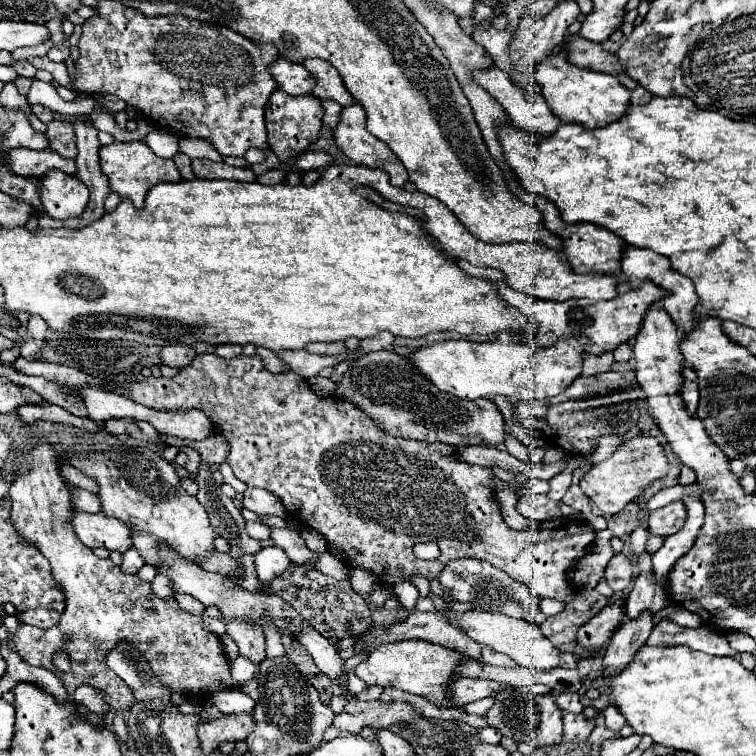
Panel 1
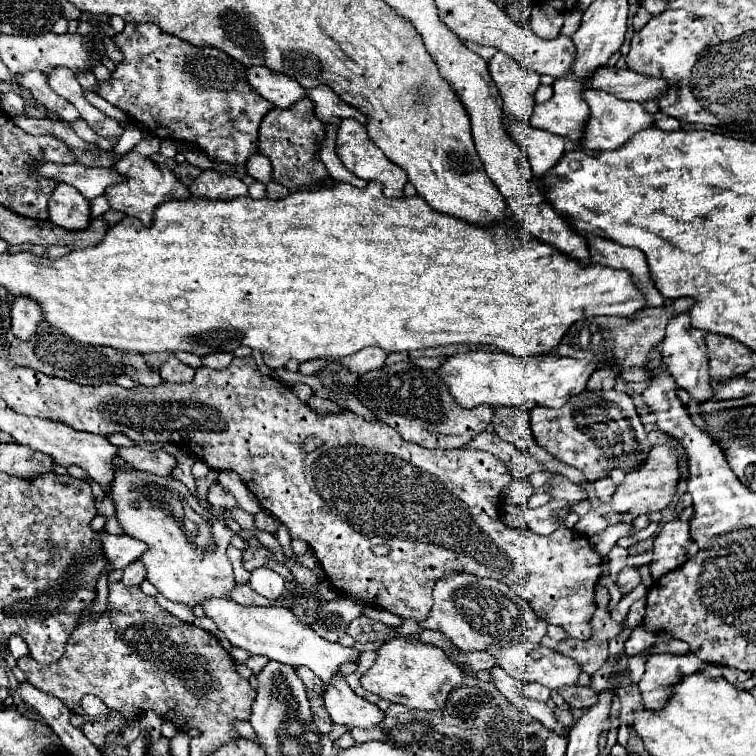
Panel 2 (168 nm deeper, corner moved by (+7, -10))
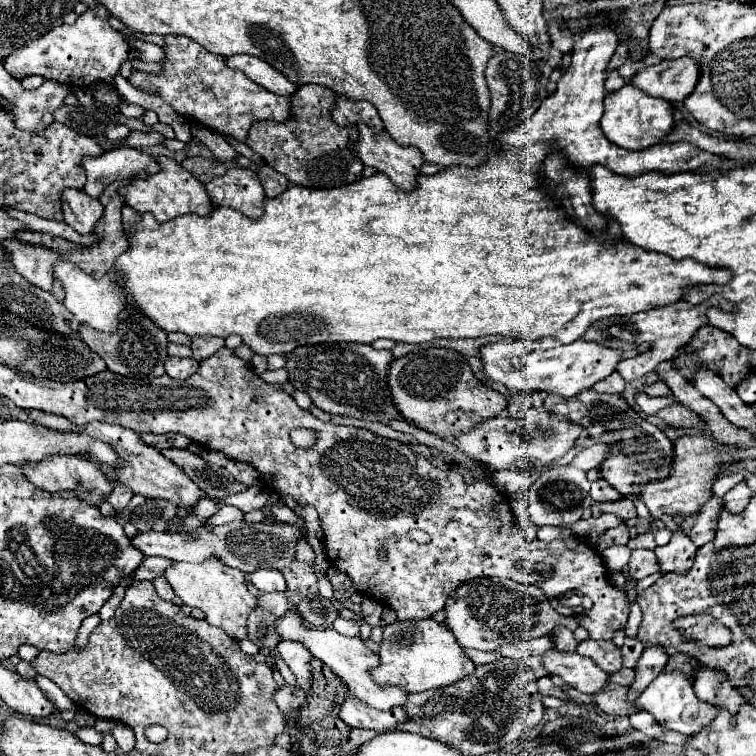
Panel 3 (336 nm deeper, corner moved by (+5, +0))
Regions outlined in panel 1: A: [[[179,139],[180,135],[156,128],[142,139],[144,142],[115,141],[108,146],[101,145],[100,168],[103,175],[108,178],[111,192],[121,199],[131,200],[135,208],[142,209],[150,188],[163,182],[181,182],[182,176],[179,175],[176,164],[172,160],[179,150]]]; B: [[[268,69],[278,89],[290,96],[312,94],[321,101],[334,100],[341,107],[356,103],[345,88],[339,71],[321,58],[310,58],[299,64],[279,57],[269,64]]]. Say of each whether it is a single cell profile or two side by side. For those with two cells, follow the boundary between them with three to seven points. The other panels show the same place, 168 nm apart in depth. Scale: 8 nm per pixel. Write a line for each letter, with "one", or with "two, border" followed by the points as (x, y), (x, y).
A: two, border (144, 142), (160, 157), (171, 159)
B: two, border (302, 64), (315, 80), (311, 90), (312, 93)

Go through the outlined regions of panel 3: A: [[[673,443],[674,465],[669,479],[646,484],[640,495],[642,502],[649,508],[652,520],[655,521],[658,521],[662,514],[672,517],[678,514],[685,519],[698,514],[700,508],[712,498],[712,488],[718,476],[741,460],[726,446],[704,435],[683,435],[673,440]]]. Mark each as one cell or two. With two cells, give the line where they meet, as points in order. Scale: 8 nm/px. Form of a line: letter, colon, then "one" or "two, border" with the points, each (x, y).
A: one

